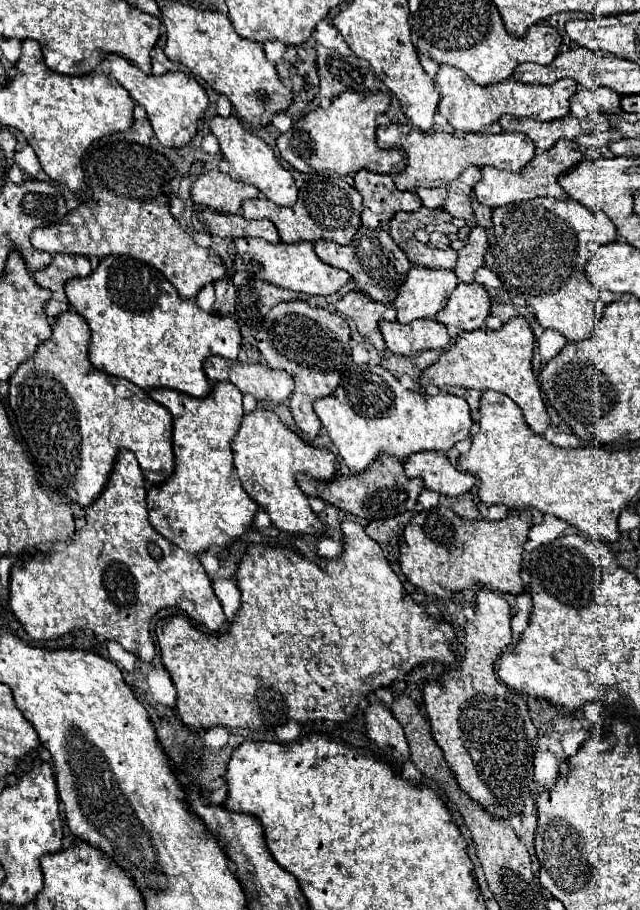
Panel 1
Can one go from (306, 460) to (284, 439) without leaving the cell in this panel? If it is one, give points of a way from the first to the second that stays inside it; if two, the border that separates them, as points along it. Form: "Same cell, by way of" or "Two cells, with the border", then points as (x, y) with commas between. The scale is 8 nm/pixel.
Same cell, by way of (300, 451)

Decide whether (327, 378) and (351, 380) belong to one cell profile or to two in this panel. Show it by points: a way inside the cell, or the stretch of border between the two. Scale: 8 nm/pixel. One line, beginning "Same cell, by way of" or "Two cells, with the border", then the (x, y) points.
Two cells, with the border (323, 431), (320, 418), (314, 411), (314, 403), (318, 399), (327, 397), (336, 391), (340, 384), (342, 373), (346, 372), (353, 364)

